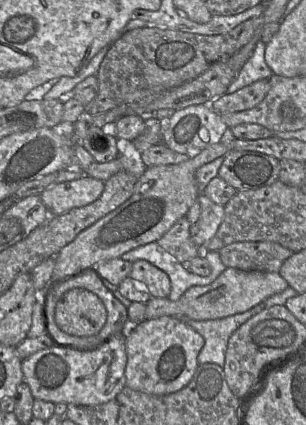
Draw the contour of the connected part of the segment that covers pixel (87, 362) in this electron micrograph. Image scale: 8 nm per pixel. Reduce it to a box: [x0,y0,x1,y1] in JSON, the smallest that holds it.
[22,332,126,405]

